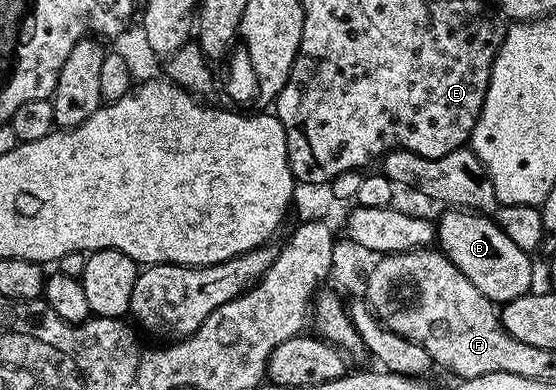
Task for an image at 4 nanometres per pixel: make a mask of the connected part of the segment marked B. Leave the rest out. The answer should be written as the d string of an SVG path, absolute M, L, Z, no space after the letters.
M450 208L445 212L436 222L437 245L454 267L480 288L485 298L495 304L505 304L531 293L530 285L534 282L531 255L518 248L493 217L469 209Z

